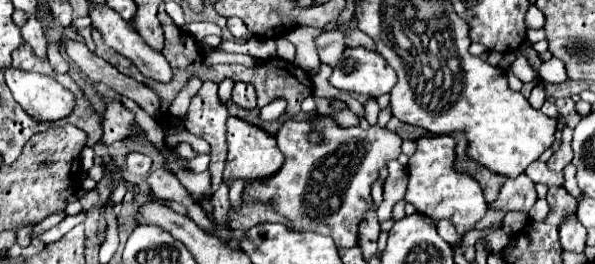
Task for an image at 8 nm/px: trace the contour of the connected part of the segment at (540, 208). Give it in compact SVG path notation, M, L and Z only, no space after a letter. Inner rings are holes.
M536 200L536 204L530 208L528 216L530 220L540 220L540 218L546 218L548 214L548 202L546 200Z

